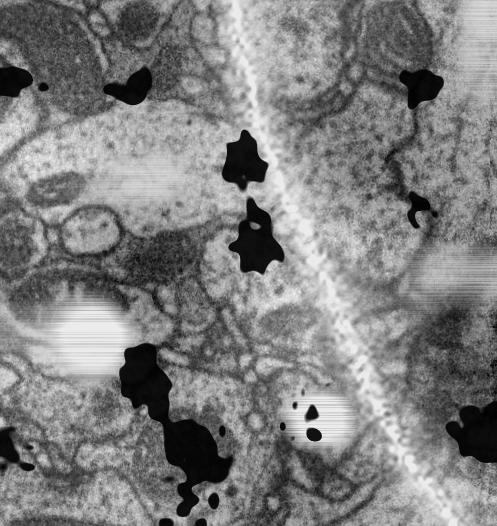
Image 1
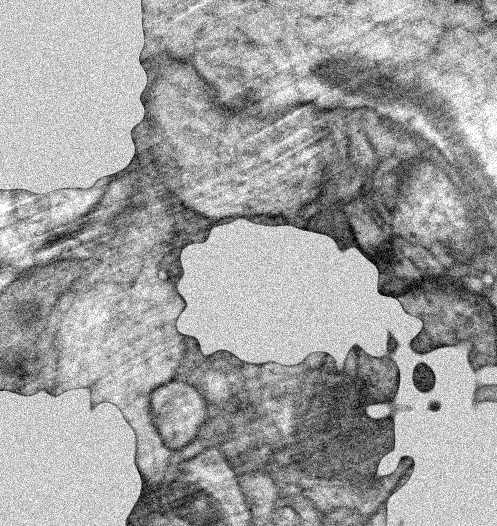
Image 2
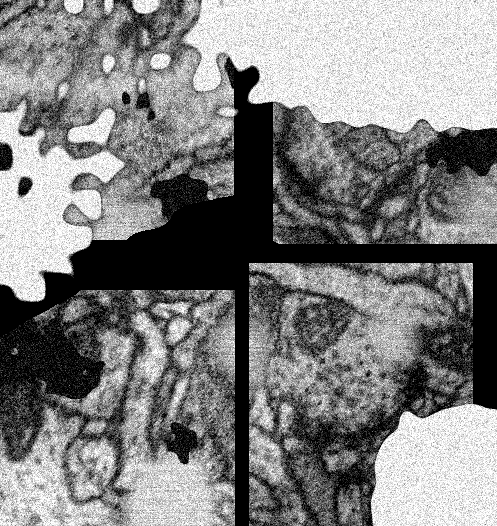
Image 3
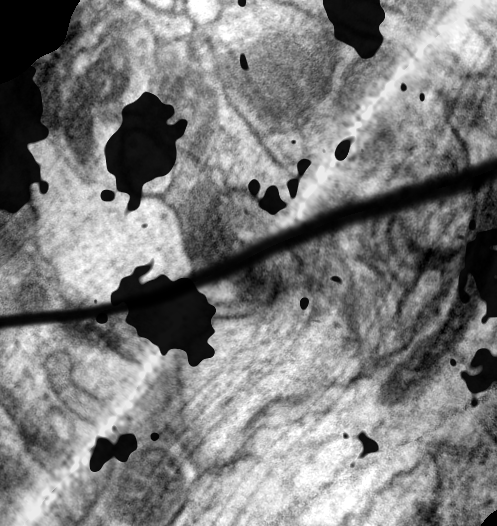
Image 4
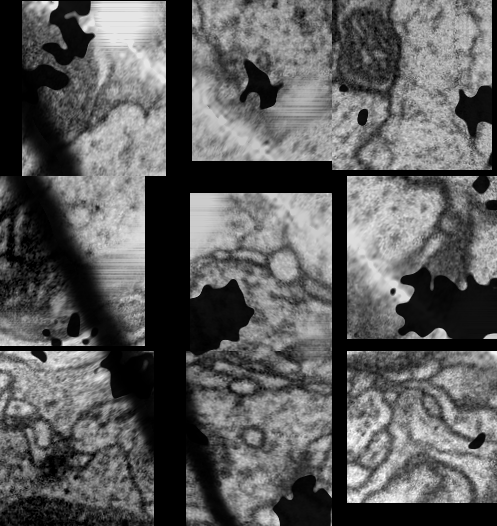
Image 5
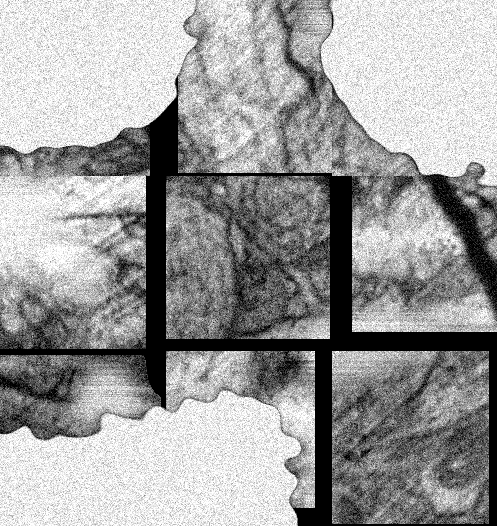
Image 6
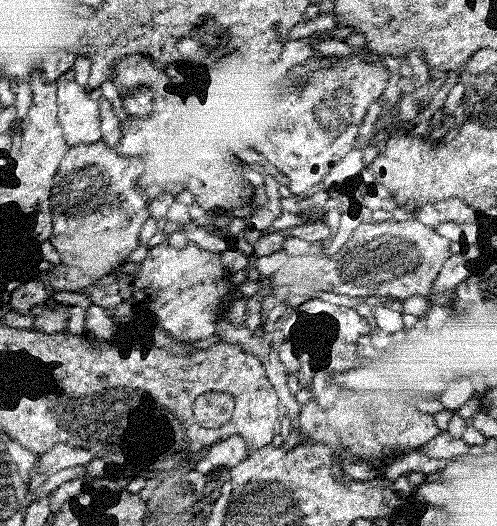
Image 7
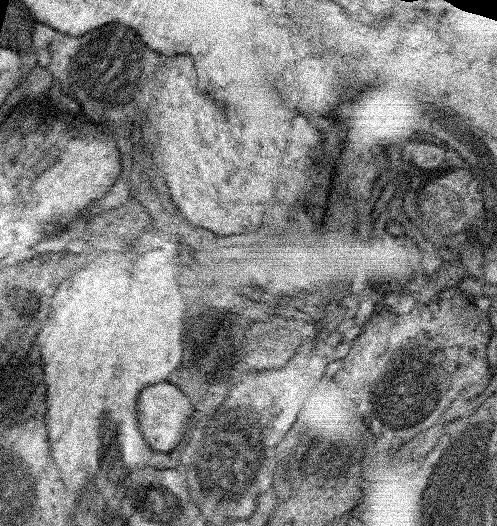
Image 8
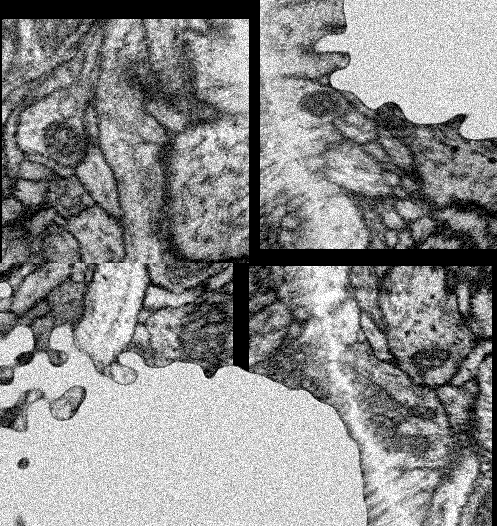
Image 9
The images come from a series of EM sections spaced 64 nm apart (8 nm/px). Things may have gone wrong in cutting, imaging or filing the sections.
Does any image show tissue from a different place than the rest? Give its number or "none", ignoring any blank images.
7

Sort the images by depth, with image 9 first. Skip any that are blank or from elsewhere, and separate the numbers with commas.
9, 6, 3, 2, 4, 8, 1, 5

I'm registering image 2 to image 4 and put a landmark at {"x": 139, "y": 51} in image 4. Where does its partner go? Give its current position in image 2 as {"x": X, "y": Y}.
{"x": 228, "y": 508}

